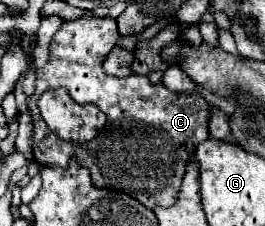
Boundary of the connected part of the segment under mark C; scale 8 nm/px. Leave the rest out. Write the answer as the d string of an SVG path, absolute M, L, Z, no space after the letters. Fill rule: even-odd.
M80 18L80 20L72 20L72 22L64 22L60 26L60 30L56 32L56 36L50 42L50 62L36 70L36 92L32 96L30 106L30 114L32 114L32 122L34 122L34 160L42 166L46 164L58 164L58 166L66 166L68 160L72 156L80 158L80 164L86 166L92 174L92 180L96 186L100 188L116 188L122 190L130 196L134 196L138 202L142 202L146 208L154 208L154 206L170 206L176 200L182 176L184 176L184 166L186 160L192 158L196 146L208 138L208 102L198 94L198 92L174 92L170 88L166 88L162 82L152 84L148 80L148 76L128 76L128 78L114 78L114 76L106 76L102 62L104 58L110 54L110 50L116 46L118 42L118 26L114 18ZM48 88L66 88L70 92L70 96L76 102L92 102L98 104L100 110L104 110L106 114L110 114L110 130L118 130L118 132L110 132L98 140L92 142L84 142L84 144L74 144L68 140L58 138L42 120L40 112L38 112L38 96L48 90ZM130 120L132 126L132 142L112 142L112 140L120 140L124 136L128 136L128 132L122 132L126 128L126 122Z

